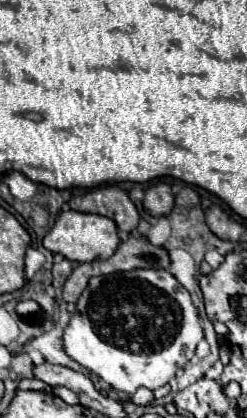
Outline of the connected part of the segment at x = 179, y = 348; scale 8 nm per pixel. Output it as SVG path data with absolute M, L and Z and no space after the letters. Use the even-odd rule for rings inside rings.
M148 268L92 278L64 330L64 348L80 366L132 396L140 386L156 390L174 378L202 338L190 292L168 270Z

